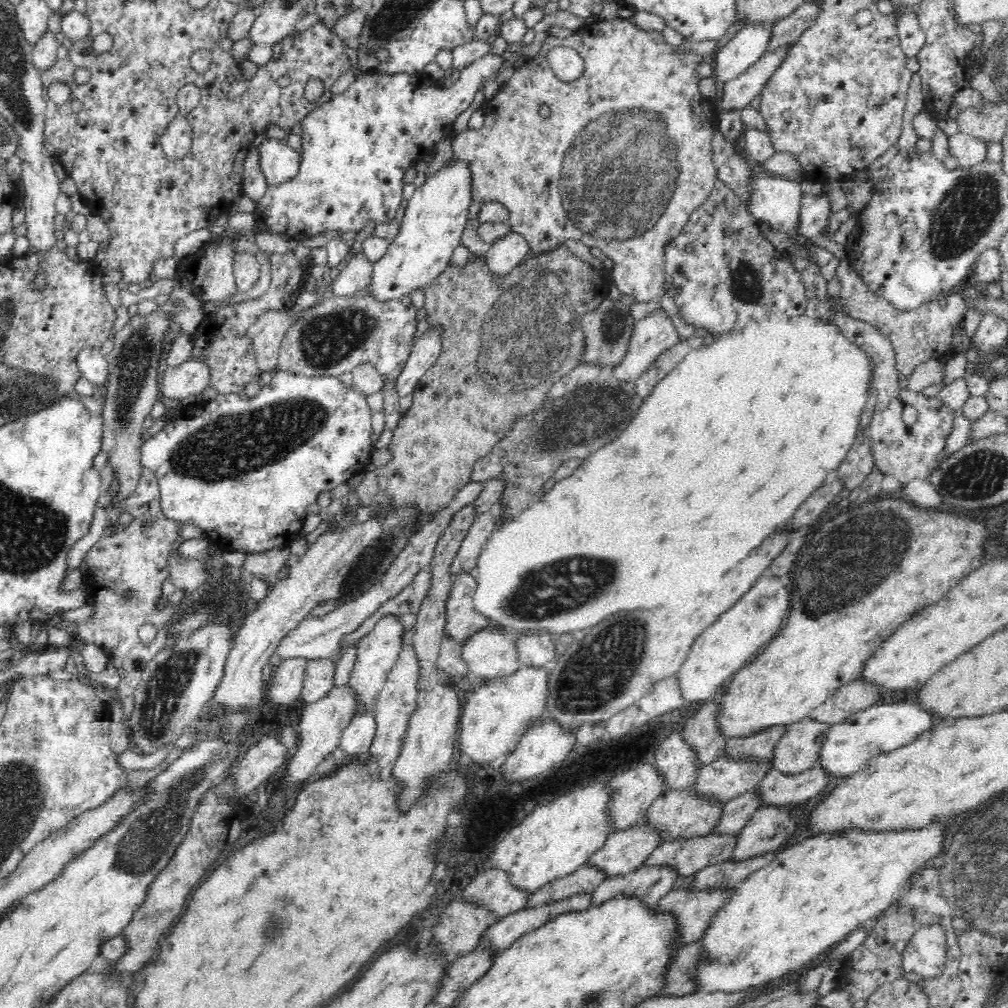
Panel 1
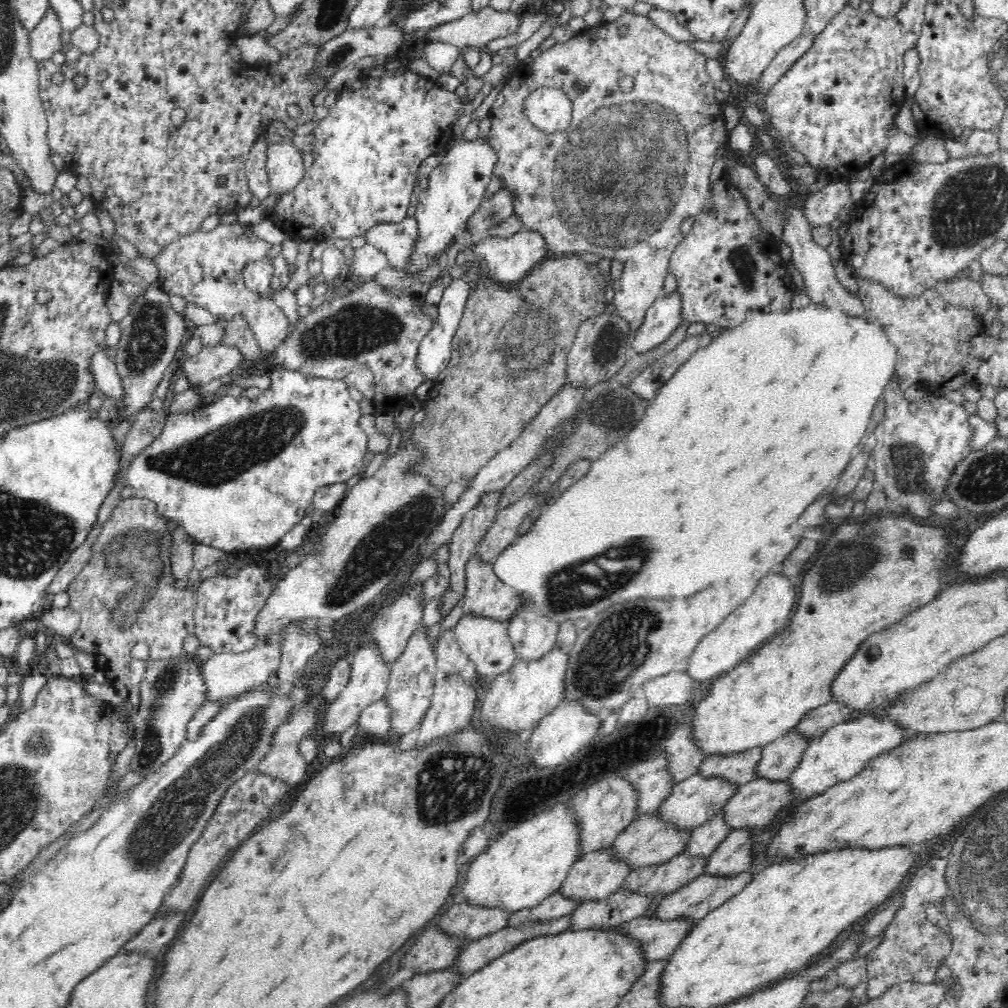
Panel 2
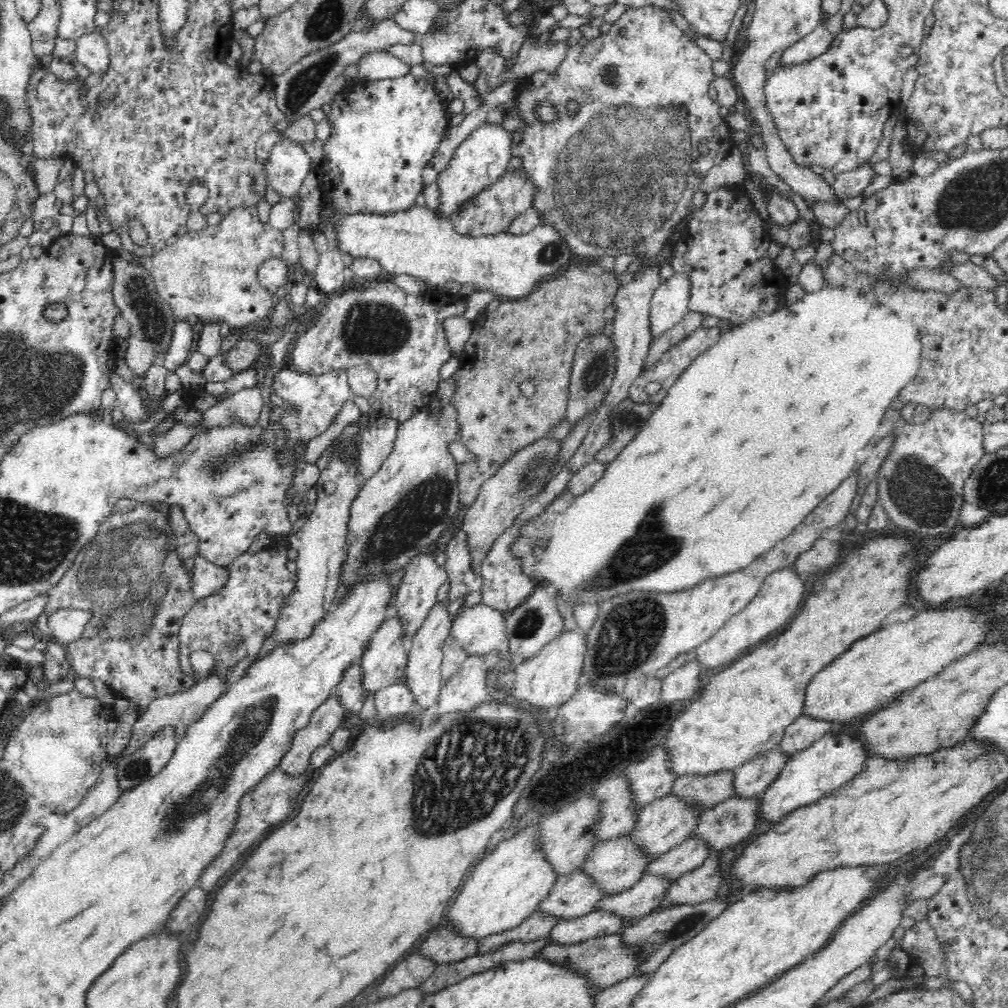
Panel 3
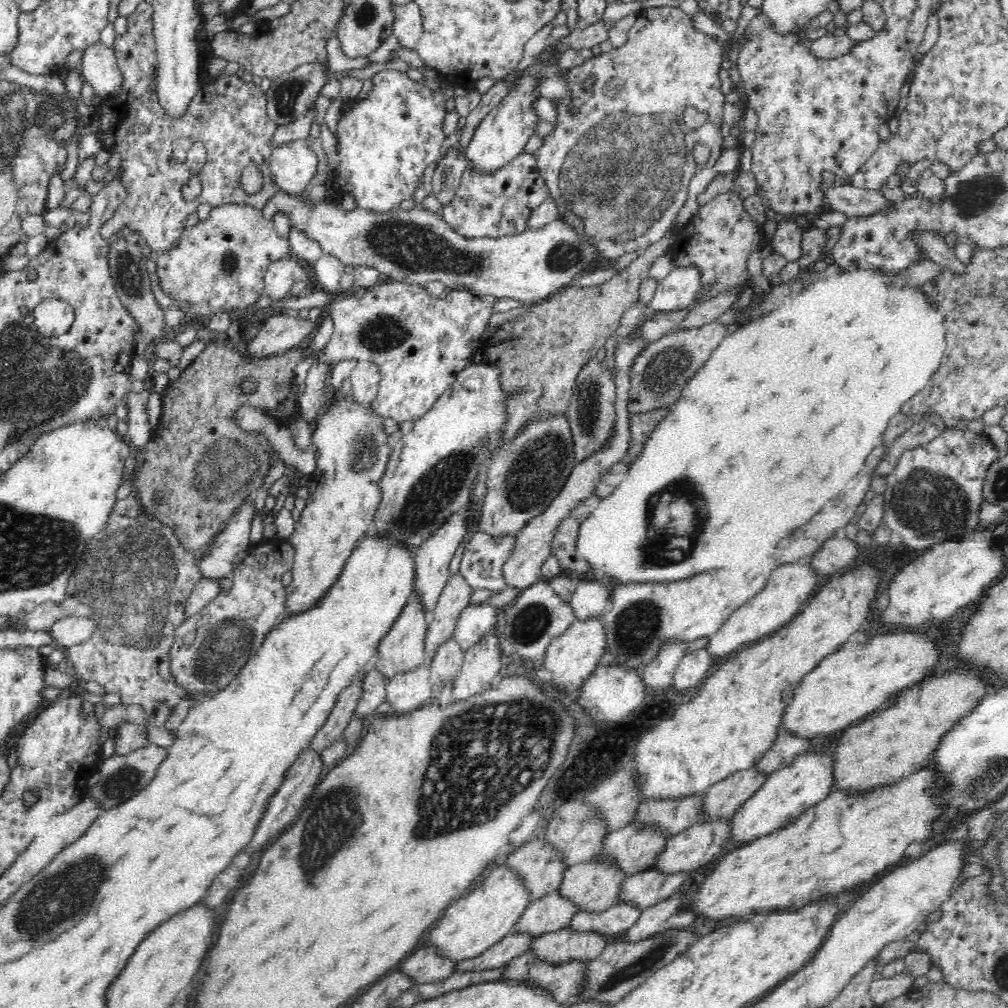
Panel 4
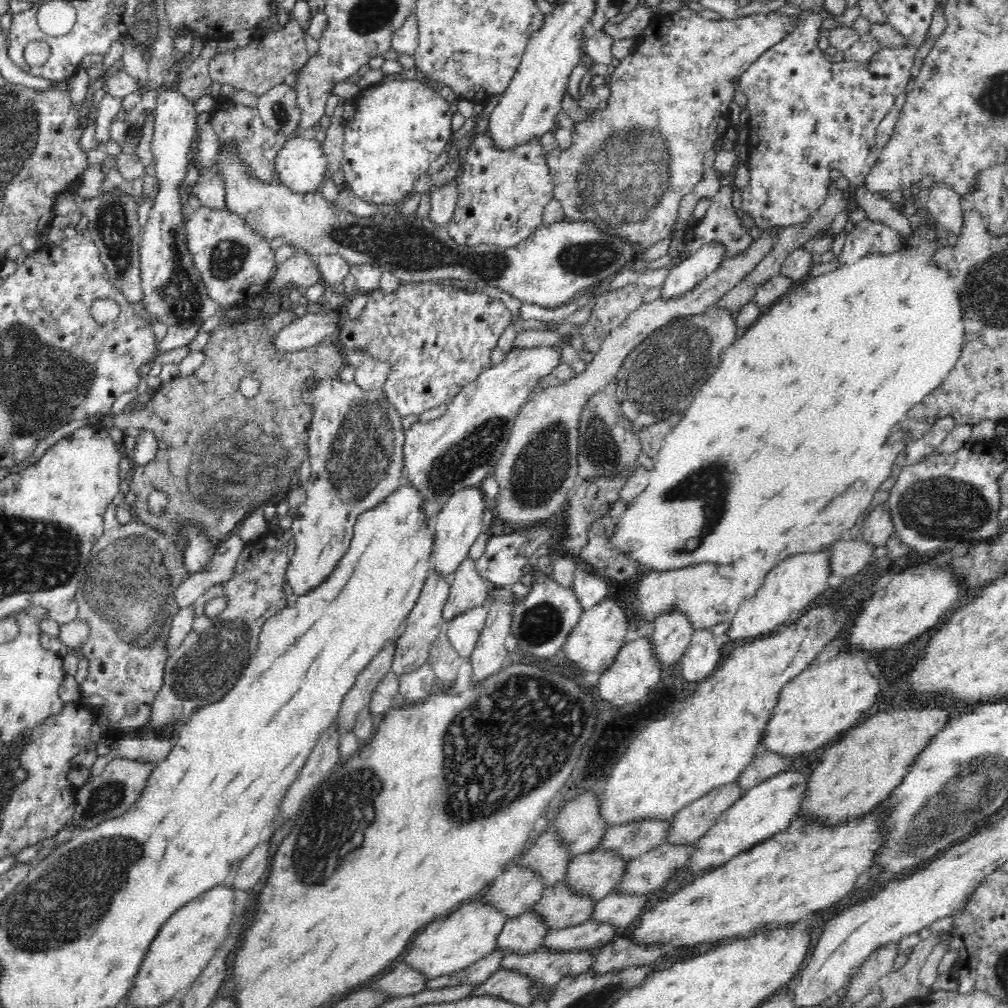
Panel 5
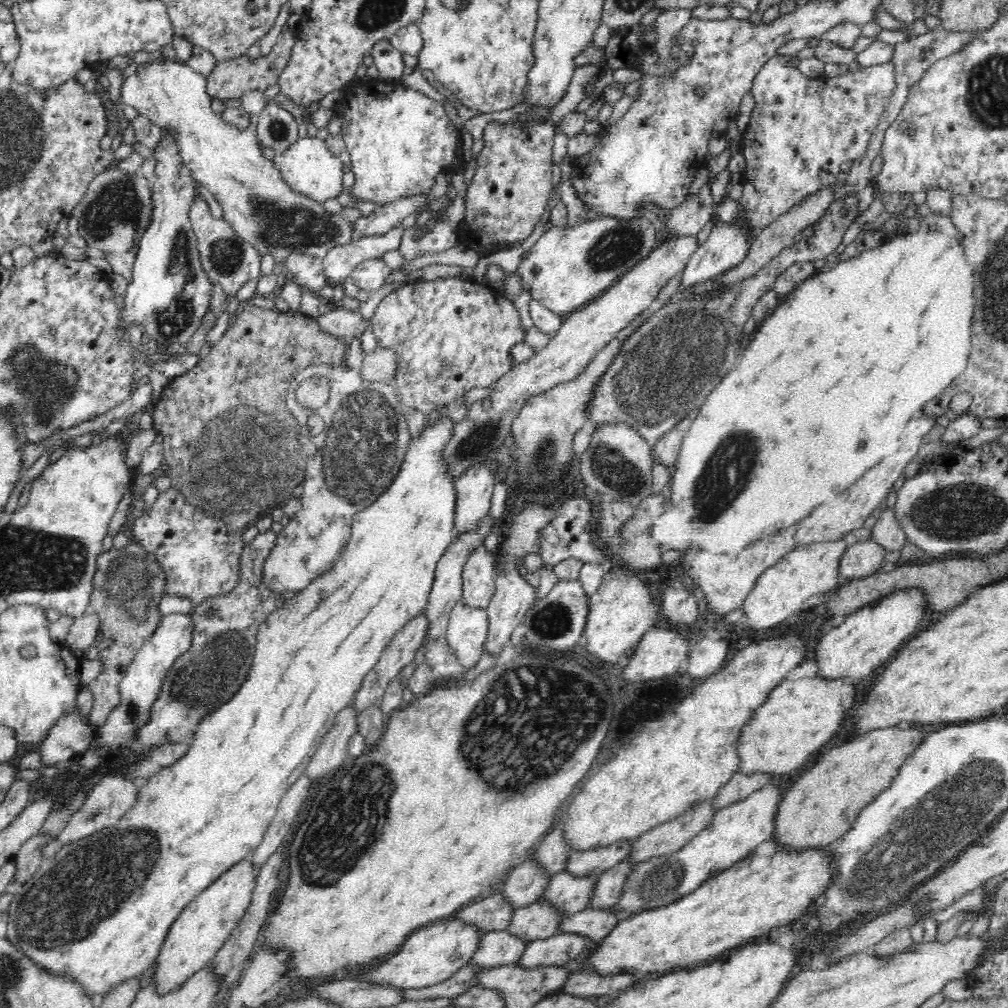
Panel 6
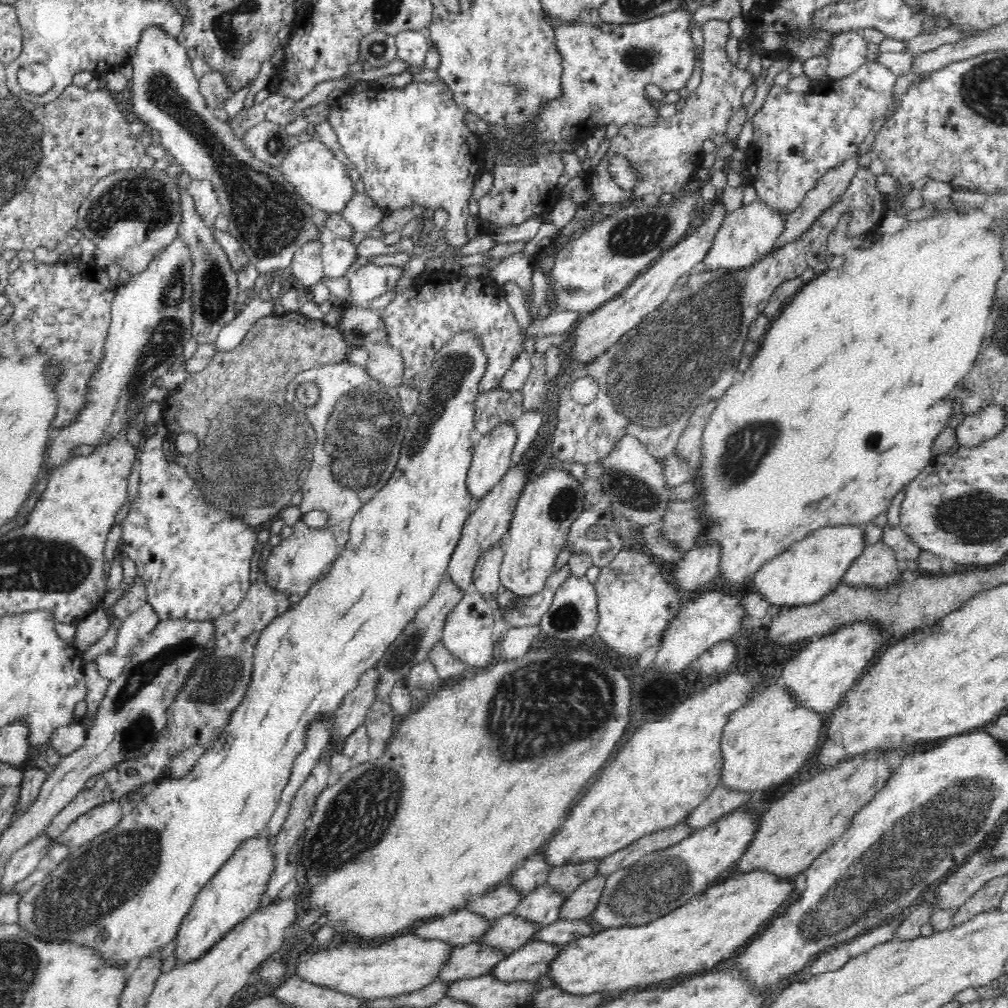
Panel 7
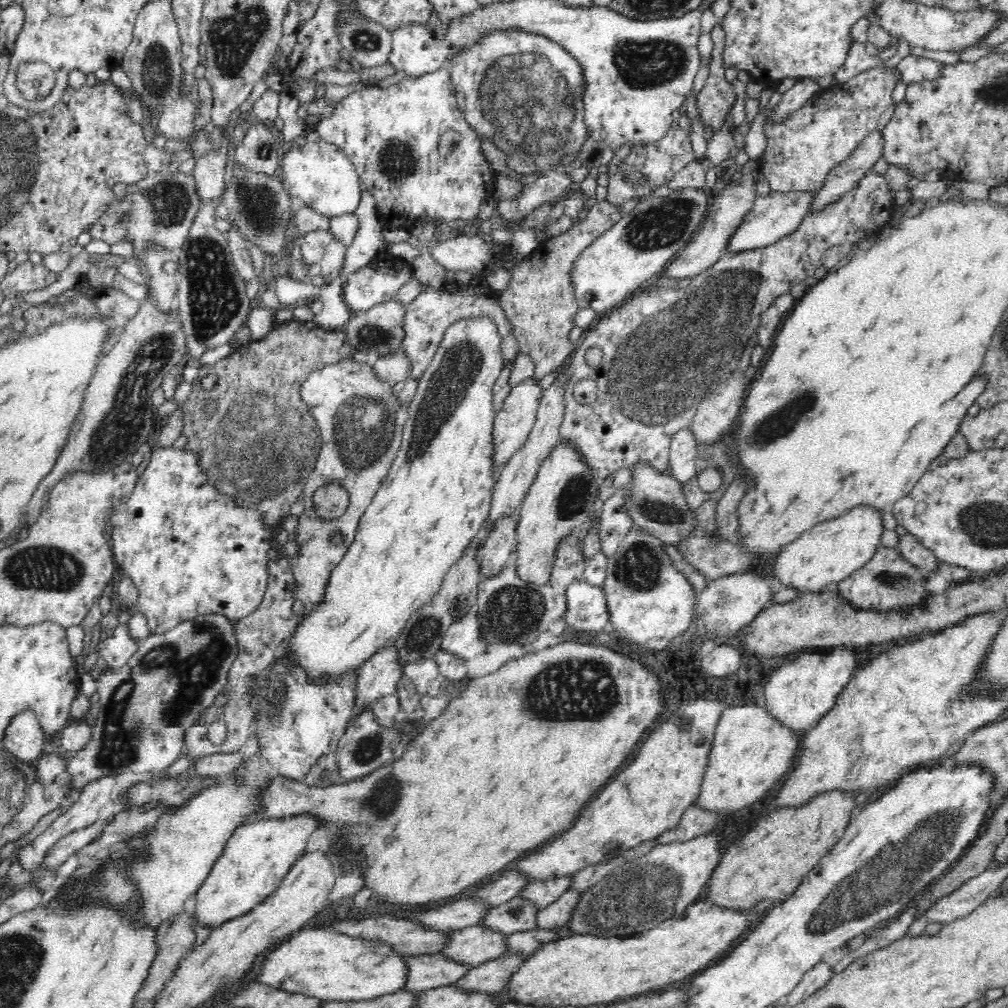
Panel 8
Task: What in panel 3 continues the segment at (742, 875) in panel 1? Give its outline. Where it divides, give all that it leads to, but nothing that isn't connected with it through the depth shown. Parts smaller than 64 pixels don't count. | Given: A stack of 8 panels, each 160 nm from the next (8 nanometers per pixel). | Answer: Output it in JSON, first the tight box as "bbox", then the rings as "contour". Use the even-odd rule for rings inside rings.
{"bbox":[622,898,728,974],"contour":[[[712,898],[706,902],[698,902],[698,904],[674,904],[674,906],[666,906],[666,908],[658,908],[651,911],[650,914],[640,917],[640,921],[631,927],[625,927],[622,934],[626,943],[638,943],[644,951],[645,962],[641,972],[638,974],[653,974],[658,970],[660,964],[663,964],[684,942],[692,940],[698,932],[704,930],[718,914],[721,914],[728,907],[726,898]]]}

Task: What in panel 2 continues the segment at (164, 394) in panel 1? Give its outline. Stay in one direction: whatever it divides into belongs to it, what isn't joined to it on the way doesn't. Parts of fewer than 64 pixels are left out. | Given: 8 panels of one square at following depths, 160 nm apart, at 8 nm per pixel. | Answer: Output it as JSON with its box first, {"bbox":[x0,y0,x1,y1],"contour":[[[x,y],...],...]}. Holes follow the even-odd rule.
{"bbox":[176,346,243,388],"contour":[[[202,346],[202,348],[178,369],[176,378],[184,376],[189,388],[200,388],[241,364],[243,356],[234,346]]]}

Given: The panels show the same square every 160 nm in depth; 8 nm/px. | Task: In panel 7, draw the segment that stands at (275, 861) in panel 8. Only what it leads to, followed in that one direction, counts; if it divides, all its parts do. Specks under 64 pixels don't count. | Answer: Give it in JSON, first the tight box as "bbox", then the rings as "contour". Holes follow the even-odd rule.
{"bbox":[174,834,273,965],"contour":[[[266,834],[242,842],[234,856],[218,870],[214,878],[200,891],[194,904],[192,904],[190,912],[184,916],[180,928],[178,928],[178,934],[174,939],[174,944],[176,944],[174,946],[174,958],[178,961],[178,965],[190,965],[200,961],[208,953],[208,950],[212,949],[212,946],[216,946],[237,925],[245,922],[258,910],[260,900],[262,900],[262,895],[264,894],[265,882],[270,876],[273,867],[273,853],[270,848],[271,845]]]}

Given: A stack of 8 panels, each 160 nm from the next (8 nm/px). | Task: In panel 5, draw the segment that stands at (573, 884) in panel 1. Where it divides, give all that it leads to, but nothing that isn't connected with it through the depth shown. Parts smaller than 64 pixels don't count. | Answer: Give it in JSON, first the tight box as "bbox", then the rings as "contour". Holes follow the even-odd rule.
{"bbox":[430,949,509,988],"contour":[[[496,949],[464,970],[434,977],[434,982],[430,982],[430,986],[440,988],[459,984],[480,984],[503,966],[503,961],[509,956],[509,953],[508,949]]]}

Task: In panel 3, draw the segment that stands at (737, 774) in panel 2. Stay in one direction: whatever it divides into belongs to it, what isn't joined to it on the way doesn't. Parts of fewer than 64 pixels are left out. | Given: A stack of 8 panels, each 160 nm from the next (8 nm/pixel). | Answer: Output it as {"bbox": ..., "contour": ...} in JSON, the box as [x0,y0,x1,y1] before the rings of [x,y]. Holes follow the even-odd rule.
{"bbox":[672,769,736,808],"contour":[[[733,769],[719,770],[711,773],[684,773],[676,778],[672,793],[696,801],[704,808],[722,802],[734,795],[736,775]]]}

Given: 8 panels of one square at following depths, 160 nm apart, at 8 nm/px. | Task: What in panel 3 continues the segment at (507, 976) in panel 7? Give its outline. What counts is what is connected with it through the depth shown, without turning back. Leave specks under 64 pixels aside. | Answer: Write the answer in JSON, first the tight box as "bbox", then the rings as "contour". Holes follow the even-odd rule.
{"bbox":[597,871,674,921],"contour":[[[644,871],[643,875],[627,889],[618,894],[605,894],[597,909],[618,914],[631,921],[654,911],[666,899],[674,880],[668,875]]]}

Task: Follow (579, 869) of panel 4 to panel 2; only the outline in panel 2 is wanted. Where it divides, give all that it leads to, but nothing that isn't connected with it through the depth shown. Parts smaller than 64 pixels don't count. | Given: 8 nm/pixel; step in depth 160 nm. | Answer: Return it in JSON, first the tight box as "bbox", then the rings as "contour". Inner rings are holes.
{"bbox":[612,810,692,868],"contour":[[[658,810],[651,813],[639,814],[628,826],[628,829],[618,834],[616,840],[612,842],[614,853],[620,859],[628,859],[632,868],[642,865],[660,864],[671,859],[675,854],[684,851],[686,844],[690,842],[692,831],[690,829],[682,829],[678,823],[664,819]]]}

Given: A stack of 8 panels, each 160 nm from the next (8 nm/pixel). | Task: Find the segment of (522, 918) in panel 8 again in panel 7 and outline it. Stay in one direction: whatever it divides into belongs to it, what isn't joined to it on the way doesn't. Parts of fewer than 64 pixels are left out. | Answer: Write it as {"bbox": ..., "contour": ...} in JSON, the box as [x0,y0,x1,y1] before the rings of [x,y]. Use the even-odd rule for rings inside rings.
{"bbox":[514,885,568,926],"contour":[[[548,885],[539,886],[525,896],[523,902],[514,910],[514,914],[527,920],[548,926],[561,918],[562,908],[568,896],[560,894]]]}

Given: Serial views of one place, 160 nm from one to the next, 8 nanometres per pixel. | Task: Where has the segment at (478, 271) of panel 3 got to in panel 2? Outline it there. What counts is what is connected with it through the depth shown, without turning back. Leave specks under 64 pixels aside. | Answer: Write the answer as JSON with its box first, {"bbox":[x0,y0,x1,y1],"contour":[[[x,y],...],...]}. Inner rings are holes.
{"bbox":[363,217,553,284],"contour":[[[413,217],[392,225],[379,225],[363,235],[365,243],[372,244],[388,257],[389,266],[402,270],[411,253],[411,244],[415,239],[416,221]],[[520,230],[508,238],[487,236],[484,239],[475,240],[472,244],[472,252],[474,252],[475,256],[481,256],[486,260],[487,269],[484,271],[486,275],[506,284],[517,283],[538,263],[553,258],[552,254],[545,251],[543,238],[529,230]]]}

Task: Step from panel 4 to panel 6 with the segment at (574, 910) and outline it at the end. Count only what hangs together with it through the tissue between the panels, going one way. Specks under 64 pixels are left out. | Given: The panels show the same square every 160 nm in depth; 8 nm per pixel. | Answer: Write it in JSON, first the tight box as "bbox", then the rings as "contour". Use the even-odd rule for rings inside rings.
{"bbox":[470,928,529,971],"contour":[[[508,928],[485,932],[480,948],[474,952],[475,956],[470,964],[478,964],[483,971],[487,968],[519,963],[528,944],[529,942],[524,938],[511,934]]]}

